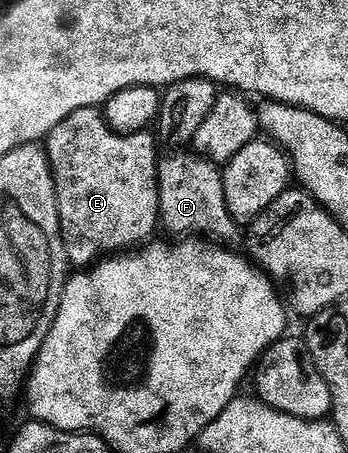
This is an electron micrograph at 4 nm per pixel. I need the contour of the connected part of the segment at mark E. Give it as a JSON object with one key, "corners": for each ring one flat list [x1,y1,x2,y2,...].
{"corners":[[96,108,66,116,48,133,46,149,56,185,60,235,73,267,88,268,105,256,131,251,158,230,158,153,150,135,114,133]]}

